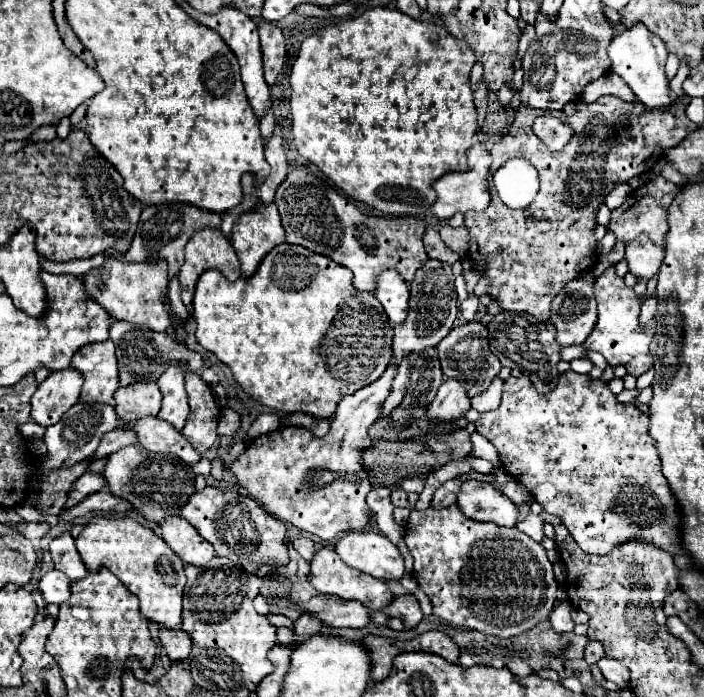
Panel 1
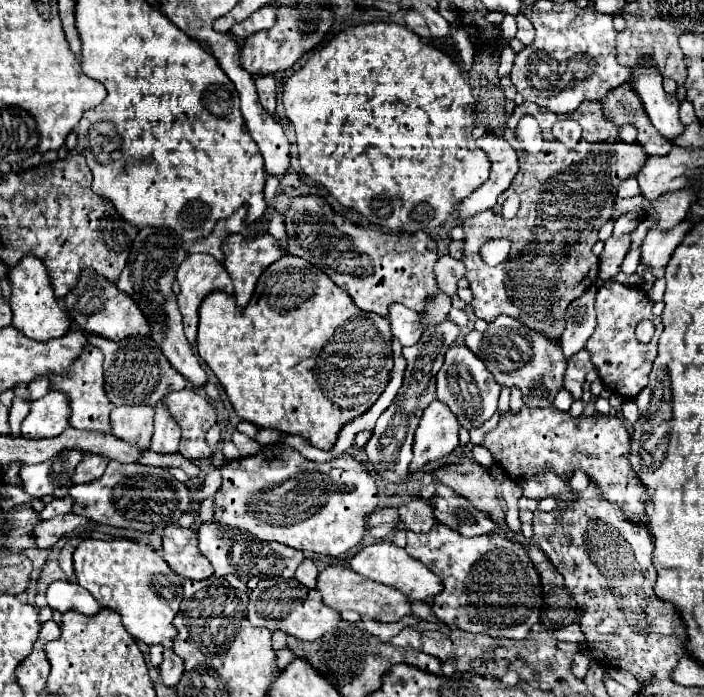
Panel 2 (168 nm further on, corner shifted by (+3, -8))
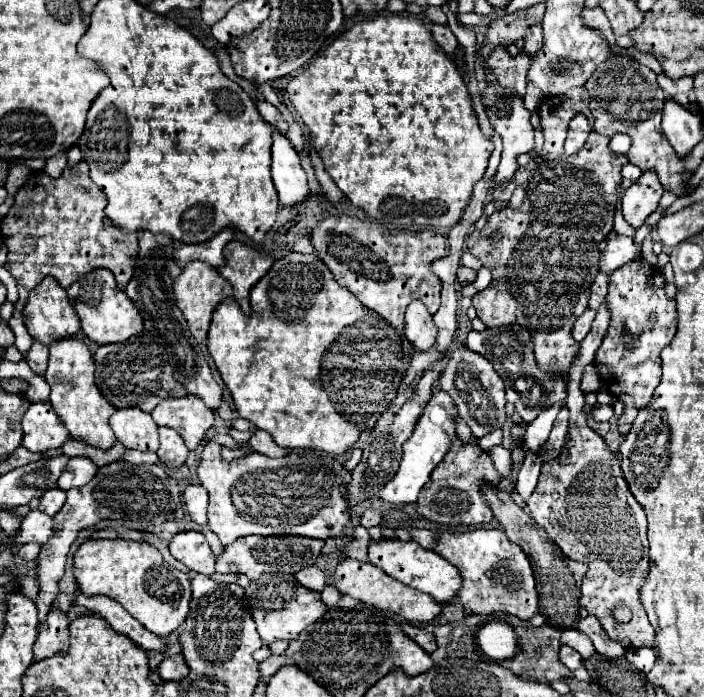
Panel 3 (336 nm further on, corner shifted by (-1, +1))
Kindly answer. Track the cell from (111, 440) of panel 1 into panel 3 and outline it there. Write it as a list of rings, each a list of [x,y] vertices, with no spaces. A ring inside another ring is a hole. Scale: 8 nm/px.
[[[70,458],[56,486],[60,486],[60,490],[66,490],[66,492],[70,488],[82,488],[94,478],[96,470],[98,466],[90,458]]]

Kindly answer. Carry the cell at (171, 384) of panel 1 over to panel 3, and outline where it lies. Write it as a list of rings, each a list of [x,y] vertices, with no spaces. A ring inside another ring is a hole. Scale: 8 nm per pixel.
[[[158,428],[158,430],[160,430],[160,450],[158,450],[160,462],[170,468],[182,466],[190,454],[184,440],[172,428]]]

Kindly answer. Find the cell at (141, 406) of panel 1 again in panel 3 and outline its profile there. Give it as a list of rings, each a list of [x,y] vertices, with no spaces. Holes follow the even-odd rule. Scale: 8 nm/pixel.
[[[122,408],[110,416],[110,428],[124,448],[156,452],[160,446],[158,426],[148,412],[140,408]]]

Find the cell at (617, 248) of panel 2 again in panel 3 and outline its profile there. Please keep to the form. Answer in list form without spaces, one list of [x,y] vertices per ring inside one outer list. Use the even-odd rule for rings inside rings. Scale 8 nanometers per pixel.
[[[654,170],[644,172],[640,180],[630,186],[622,196],[622,216],[624,220],[638,230],[644,220],[658,208],[658,200],[662,196],[664,188],[656,176]]]

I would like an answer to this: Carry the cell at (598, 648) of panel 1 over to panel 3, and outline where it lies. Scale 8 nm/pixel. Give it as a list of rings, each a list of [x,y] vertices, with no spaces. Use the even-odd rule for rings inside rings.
[[[560,646],[560,660],[564,666],[568,666],[570,670],[576,670],[576,668],[582,668],[582,656],[572,650],[570,646]]]

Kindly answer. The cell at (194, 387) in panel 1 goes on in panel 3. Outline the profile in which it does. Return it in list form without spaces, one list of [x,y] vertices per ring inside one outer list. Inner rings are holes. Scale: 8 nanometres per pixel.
[[[196,396],[184,398],[166,398],[154,410],[152,418],[158,426],[174,428],[186,442],[190,450],[196,450],[206,432],[214,426],[216,414],[204,406],[204,402]]]

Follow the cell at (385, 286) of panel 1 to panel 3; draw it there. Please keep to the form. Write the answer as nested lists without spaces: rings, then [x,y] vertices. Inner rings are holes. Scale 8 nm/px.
[[[412,302],[406,310],[404,336],[416,352],[428,352],[436,344],[436,324],[422,302]]]

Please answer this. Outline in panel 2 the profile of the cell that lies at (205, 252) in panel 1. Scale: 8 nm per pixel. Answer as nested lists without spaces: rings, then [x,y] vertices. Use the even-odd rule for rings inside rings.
[[[206,253],[188,255],[180,263],[176,279],[182,289],[178,295],[178,307],[184,317],[184,331],[188,341],[194,343],[198,331],[198,307],[202,299],[216,289],[232,295],[232,279],[224,265]]]

